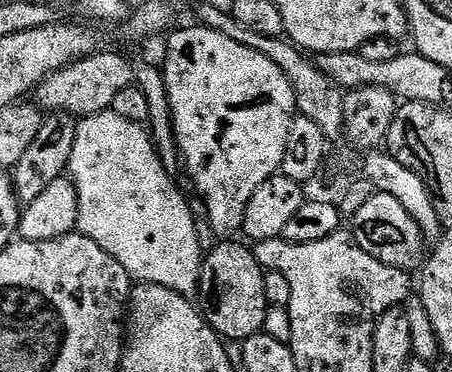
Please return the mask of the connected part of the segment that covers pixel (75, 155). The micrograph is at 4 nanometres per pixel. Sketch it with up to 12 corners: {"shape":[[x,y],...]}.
{"shape":[[75,125],[77,233],[197,295],[204,249],[150,131]]}

